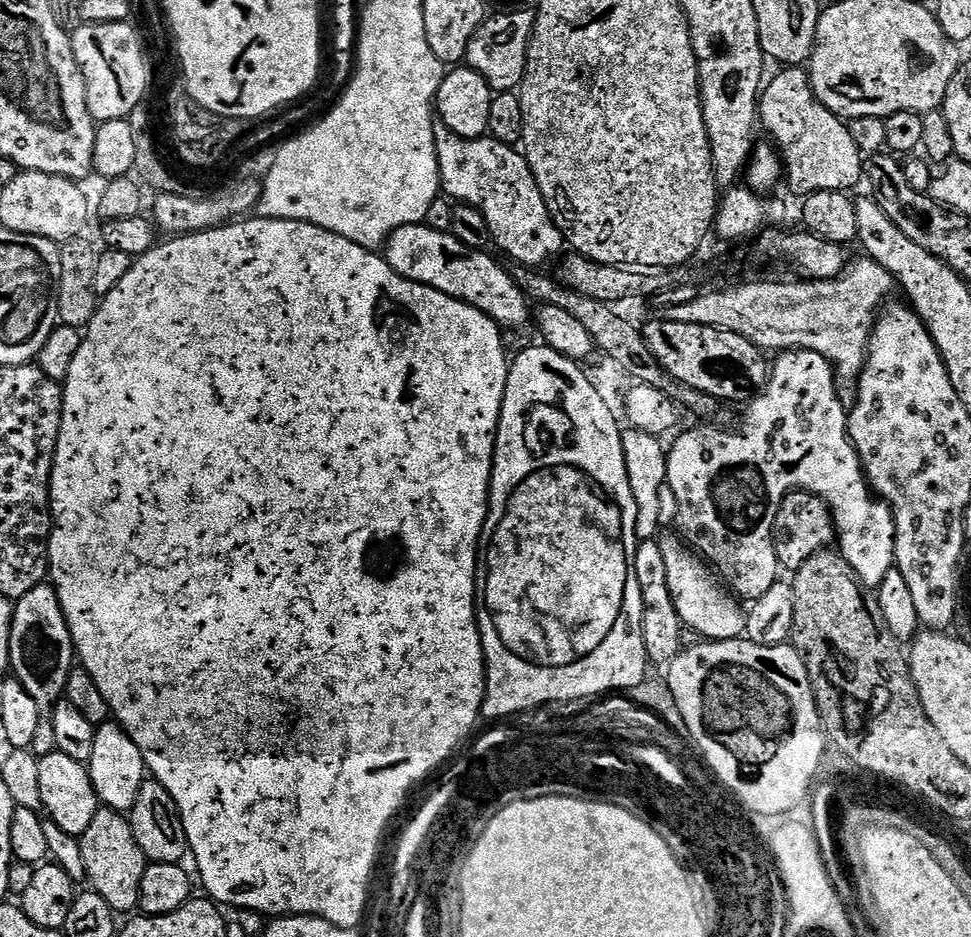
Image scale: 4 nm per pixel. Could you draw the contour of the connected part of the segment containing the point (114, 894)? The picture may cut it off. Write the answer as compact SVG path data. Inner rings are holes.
M107 806L101 807L86 832L79 836L78 844L78 856L88 856L86 868L92 868L92 874L86 878L87 883L90 885L96 880L94 884L100 884L100 889L95 892L109 903L116 914L135 909L140 903L140 883L146 857L134 838L129 817Z

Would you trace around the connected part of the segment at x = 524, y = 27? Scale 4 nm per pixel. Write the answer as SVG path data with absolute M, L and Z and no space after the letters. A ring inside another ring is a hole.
M504 12L501 16L489 15L468 44L467 67L477 72L489 89L508 94L519 89L528 67L528 45L532 43L532 29L536 27L535 15L528 12Z

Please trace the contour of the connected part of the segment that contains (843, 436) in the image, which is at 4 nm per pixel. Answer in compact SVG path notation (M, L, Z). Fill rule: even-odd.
M784 350L777 356L780 357L771 365L767 384L749 406L737 432L728 428L692 428L673 442L668 452L668 484L676 504L675 531L715 569L737 597L755 602L778 581L774 529L784 498L790 490L810 492L829 507L841 555L855 579L865 588L876 590L894 568L896 518L888 506L876 512L877 497L848 435L848 412L836 393L838 377L834 366L822 354L810 350Z

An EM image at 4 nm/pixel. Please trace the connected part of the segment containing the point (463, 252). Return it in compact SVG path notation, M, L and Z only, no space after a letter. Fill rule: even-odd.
M427 223L407 224L392 233L390 263L393 270L408 280L436 288L442 294L482 310L505 329L522 327L528 320L530 304L511 275L503 272L487 256L487 251L468 248L448 230L439 232L428 227Z

